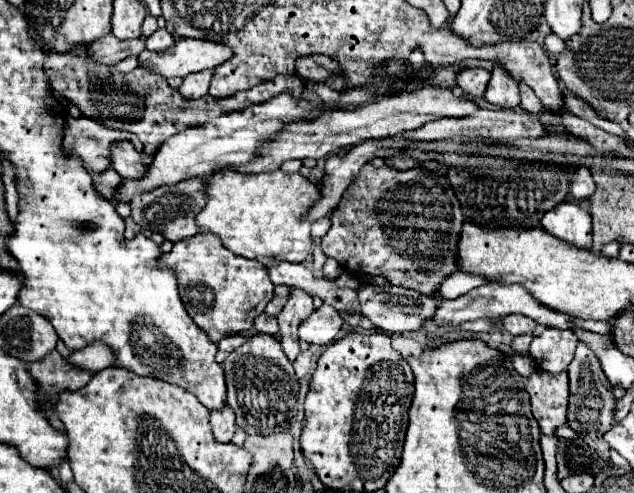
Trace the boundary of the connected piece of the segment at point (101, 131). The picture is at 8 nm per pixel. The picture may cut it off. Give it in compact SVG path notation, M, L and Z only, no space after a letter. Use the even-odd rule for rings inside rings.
M71 117L65 121L63 151L73 151L87 171L101 173L109 167L109 145L125 139L121 131L109 129L89 117Z

